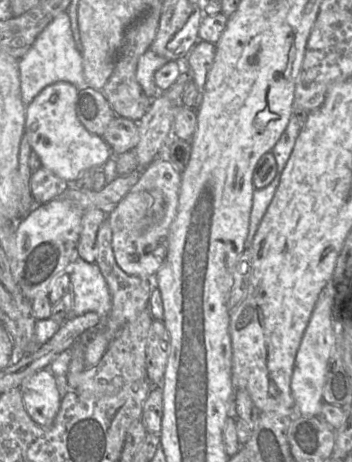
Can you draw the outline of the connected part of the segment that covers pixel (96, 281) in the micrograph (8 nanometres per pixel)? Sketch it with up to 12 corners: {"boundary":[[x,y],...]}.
{"boundary":[[74,257],[65,272],[73,317],[106,319],[112,299],[98,265]]}

